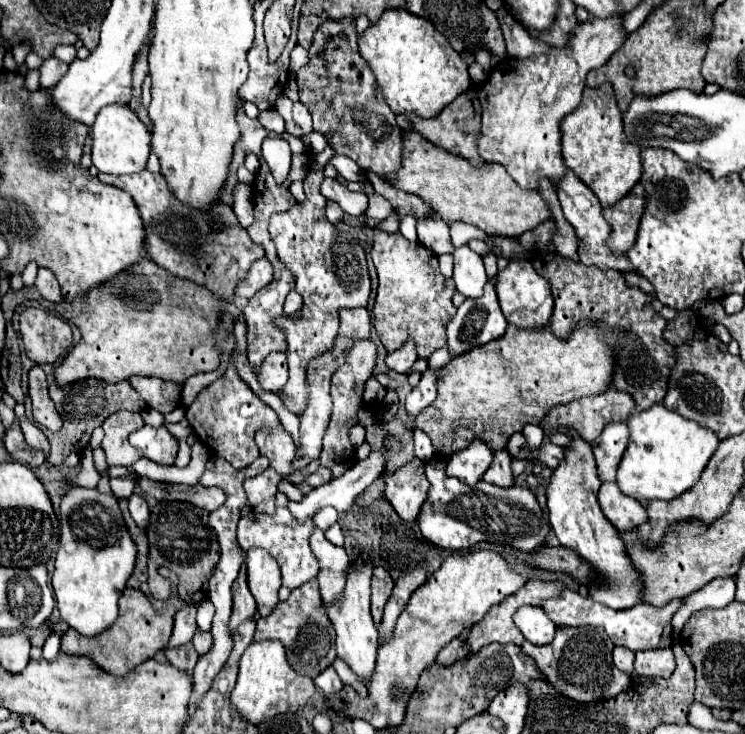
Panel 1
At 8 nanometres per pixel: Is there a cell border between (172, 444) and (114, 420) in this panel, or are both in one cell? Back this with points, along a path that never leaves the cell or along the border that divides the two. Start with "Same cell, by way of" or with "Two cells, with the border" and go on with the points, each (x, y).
Two cells, with the border (143, 457), (142, 450), (139, 450), (138, 448), (131, 446), (131, 443), (129, 442), (129, 436), (133, 432), (140, 430), (144, 425)

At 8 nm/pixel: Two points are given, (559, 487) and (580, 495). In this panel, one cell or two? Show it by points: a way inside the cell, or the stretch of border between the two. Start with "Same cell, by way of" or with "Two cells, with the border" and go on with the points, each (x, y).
Same cell, by way of (572, 486)

